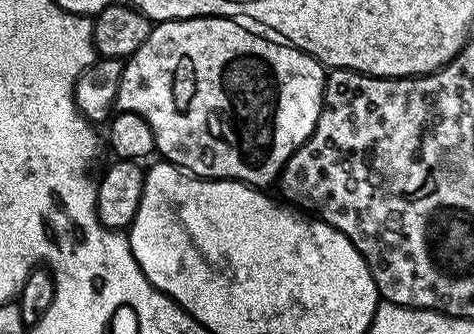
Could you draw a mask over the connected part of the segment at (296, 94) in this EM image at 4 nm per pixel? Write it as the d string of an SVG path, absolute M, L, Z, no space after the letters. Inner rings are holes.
M193 16L190 20L163 20L161 22L155 23L150 29L148 34L148 42L144 42L144 46L140 46L140 50L136 50L136 54L132 54L130 59L125 61L122 77L120 78L120 90L118 91L118 103L116 105L117 111L125 112L127 114L133 114L139 116L140 119L146 120L146 124L150 127L150 132L154 137L152 137L152 143L156 149L157 155L165 158L169 163L177 164L179 168L199 177L208 180L239 180L241 184L249 184L259 190L265 189L267 186L265 184L270 184L279 179L282 175L282 168L288 162L288 158L292 158L292 154L298 149L301 144L308 137L314 133L314 127L318 124L318 116L322 112L322 97L319 96L318 92L323 95L326 93L326 78L328 75L327 69L321 62L315 58L315 56L310 56L306 52L301 52L300 49L295 48L293 44L288 44L285 42L280 42L278 47L274 48L275 44L262 44L262 40L254 40L254 36L246 36L246 32L242 32L242 23L230 22L226 25L226 32L218 32L218 24L220 24L219 17L216 16Z

